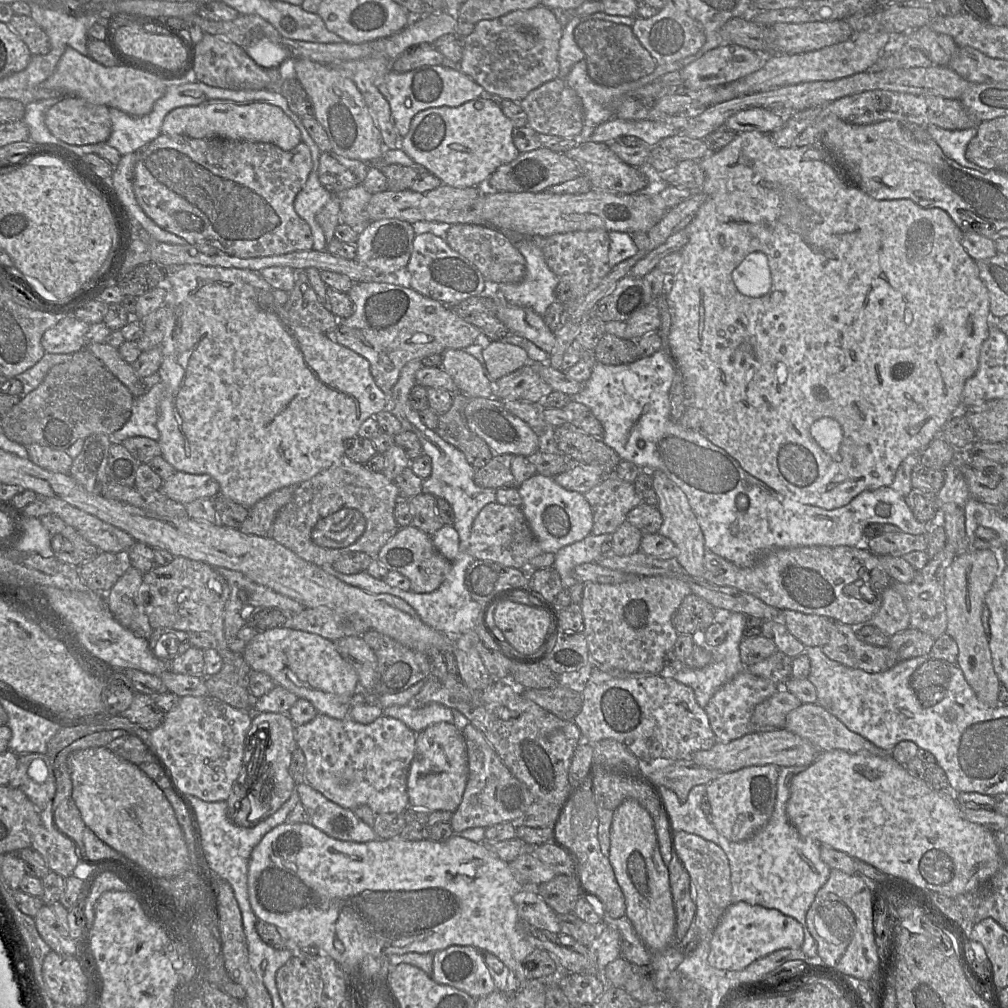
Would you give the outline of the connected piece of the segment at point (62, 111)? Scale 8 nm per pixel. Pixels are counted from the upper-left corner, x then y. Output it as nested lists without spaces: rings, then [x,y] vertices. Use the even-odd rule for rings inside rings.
[[[62,96],[50,107],[45,114],[45,124],[54,137],[75,146],[106,142],[112,132],[109,107],[91,104],[75,96]]]

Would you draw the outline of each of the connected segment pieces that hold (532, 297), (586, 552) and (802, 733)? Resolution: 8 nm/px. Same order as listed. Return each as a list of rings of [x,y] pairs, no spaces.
[[[522,238],[514,246],[525,259],[526,274],[518,283],[488,283],[511,304],[533,309],[543,316],[556,300],[559,277],[549,268],[538,239]]]
[[[589,534],[584,539],[564,546],[556,552],[552,567],[560,574],[565,589],[578,582],[573,577],[575,567],[580,564],[595,562],[603,555],[602,544],[611,540],[612,534]]]
[[[802,703],[799,707],[790,711],[786,716],[784,728],[809,741],[821,752],[840,749],[854,754],[880,757],[890,754],[889,752],[875,746],[872,742],[868,741],[858,733],[850,731],[838,718],[818,703]]]

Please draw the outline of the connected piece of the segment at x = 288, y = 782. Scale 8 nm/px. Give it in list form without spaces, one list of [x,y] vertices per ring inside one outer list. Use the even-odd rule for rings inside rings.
[[[252,714],[251,726],[244,739],[241,771],[226,800],[228,819],[241,827],[253,827],[274,814],[289,799],[297,785],[289,773],[292,753],[298,747],[295,725],[287,714]]]

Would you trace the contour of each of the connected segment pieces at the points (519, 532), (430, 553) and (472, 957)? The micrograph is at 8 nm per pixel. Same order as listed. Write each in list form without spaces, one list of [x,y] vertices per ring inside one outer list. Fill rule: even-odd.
[[[489,503],[474,520],[468,546],[468,553],[474,559],[490,560],[507,567],[526,570],[529,562],[542,552],[522,507]]]
[[[413,525],[400,528],[397,533],[379,550],[376,559],[387,570],[399,572],[410,580],[410,591],[430,593],[447,579],[452,562],[445,558],[434,546],[431,536]]]
[[[452,945],[435,952],[432,979],[465,991],[475,999],[496,989],[487,964],[472,946]]]

